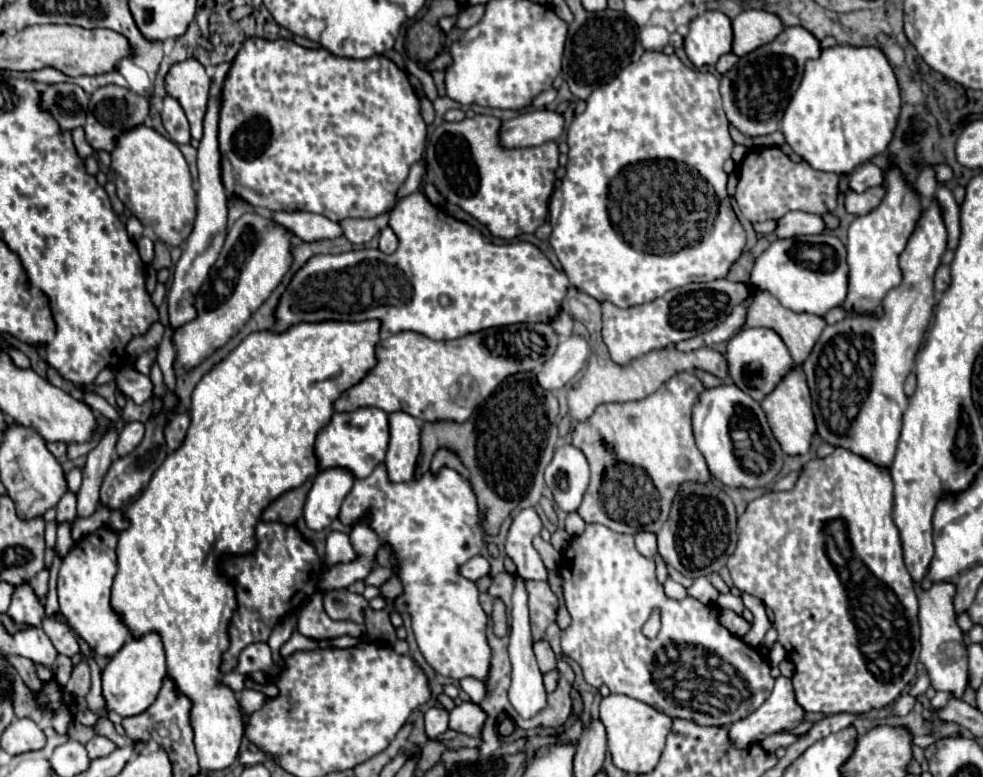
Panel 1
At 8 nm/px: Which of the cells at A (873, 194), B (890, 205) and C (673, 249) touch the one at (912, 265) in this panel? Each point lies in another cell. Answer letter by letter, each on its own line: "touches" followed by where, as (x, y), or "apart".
A: apart
B: touches (900, 270)
C: apart

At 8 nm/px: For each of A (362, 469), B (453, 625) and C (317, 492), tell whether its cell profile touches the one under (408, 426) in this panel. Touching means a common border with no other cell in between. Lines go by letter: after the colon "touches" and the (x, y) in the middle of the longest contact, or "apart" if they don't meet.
A: touches (388, 439)
B: touches (395, 482)
C: apart

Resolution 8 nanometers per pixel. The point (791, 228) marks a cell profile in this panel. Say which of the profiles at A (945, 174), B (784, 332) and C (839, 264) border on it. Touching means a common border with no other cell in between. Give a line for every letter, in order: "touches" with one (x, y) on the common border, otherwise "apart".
A: apart
B: apart
C: touches (799, 235)

